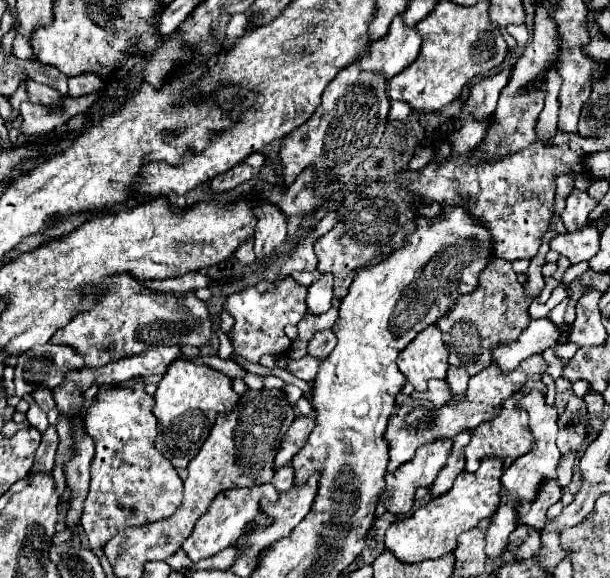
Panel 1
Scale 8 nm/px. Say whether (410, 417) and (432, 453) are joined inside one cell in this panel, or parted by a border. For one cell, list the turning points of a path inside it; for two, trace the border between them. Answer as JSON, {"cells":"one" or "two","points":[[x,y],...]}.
{"cells":"two","points":[[387,472],[396,471],[396,469],[400,468],[400,465],[411,461],[415,457],[416,451],[422,445],[431,443],[437,438],[453,438]]}

